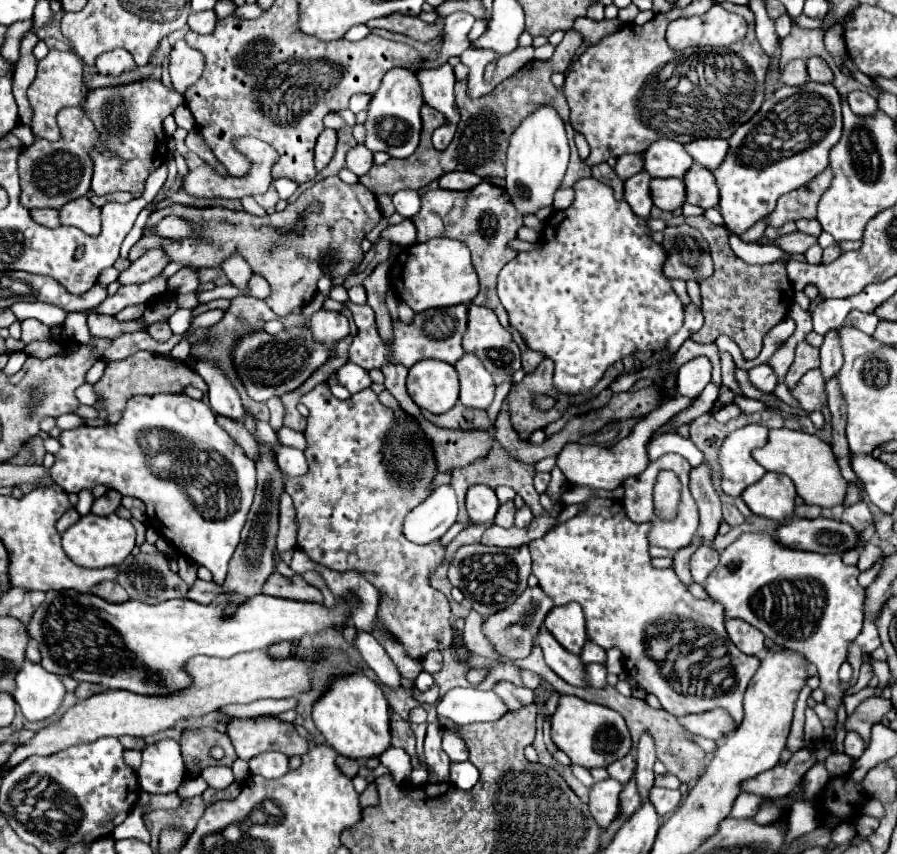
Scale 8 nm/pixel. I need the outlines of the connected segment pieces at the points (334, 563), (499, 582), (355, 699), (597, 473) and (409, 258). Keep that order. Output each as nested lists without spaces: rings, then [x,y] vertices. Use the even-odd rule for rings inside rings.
[[[319,384],[303,394],[301,404],[309,408],[307,418],[307,462],[309,472],[301,478],[289,478],[287,494],[293,498],[297,510],[297,548],[303,550],[315,564],[347,572],[355,570],[377,588],[381,594],[379,620],[393,632],[393,636],[407,648],[409,656],[423,660],[431,650],[445,650],[453,642],[451,610],[447,598],[429,586],[429,574],[441,564],[445,548],[435,542],[429,546],[415,546],[403,536],[403,520],[407,512],[419,506],[429,494],[427,486],[435,476],[435,458],[431,444],[423,436],[419,424],[403,410],[385,408],[377,394],[367,388],[353,394],[349,400],[337,400],[327,384]]]
[[[483,544],[461,546],[455,552],[447,570],[449,582],[455,588],[459,588],[471,602],[471,608],[475,612],[481,612],[481,616],[485,618],[513,604],[527,588],[529,574],[531,574],[531,554],[527,546],[521,548],[493,548]]]
[[[365,674],[335,678],[331,690],[313,706],[313,722],[327,744],[345,758],[379,758],[391,746],[389,702],[381,688]]]
[[[677,396],[675,400],[669,400],[667,404],[661,404],[661,408],[655,408],[653,412],[649,412],[647,416],[643,416],[637,424],[635,430],[623,438],[621,442],[617,442],[613,448],[603,448],[603,446],[583,446],[583,444],[567,444],[561,454],[557,456],[557,466],[561,468],[561,472],[565,474],[565,478],[569,480],[569,484],[581,484],[581,486],[591,486],[595,490],[615,490],[625,478],[635,476],[639,472],[643,472],[647,468],[649,456],[647,456],[647,442],[649,438],[661,428],[665,426],[677,412],[681,412],[687,404],[691,404],[691,398],[685,396]]]
[[[435,238],[403,248],[393,260],[389,280],[397,296],[405,300],[413,312],[469,304],[479,292],[479,280],[471,264],[469,248],[463,242],[451,238]]]

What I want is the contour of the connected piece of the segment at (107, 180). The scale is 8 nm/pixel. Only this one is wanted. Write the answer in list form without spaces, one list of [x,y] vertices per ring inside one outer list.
[[[145,78],[139,82],[123,86],[107,86],[87,90],[83,112],[95,124],[103,136],[105,148],[111,156],[97,156],[97,150],[91,152],[93,158],[93,178],[91,190],[97,196],[109,192],[131,192],[141,194],[147,176],[159,168],[167,158],[167,136],[163,130],[163,118],[175,112],[183,104],[183,96],[173,88],[163,86],[157,78]]]

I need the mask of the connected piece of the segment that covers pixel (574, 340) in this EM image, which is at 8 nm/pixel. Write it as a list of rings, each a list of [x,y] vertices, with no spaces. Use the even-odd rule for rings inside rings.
[[[585,178],[579,180],[575,186],[575,202],[567,208],[567,210],[559,210],[551,216],[551,220],[545,222],[545,236],[539,242],[541,248],[533,250],[533,252],[519,252],[501,272],[497,278],[497,296],[503,304],[503,308],[509,314],[509,322],[511,328],[515,328],[525,344],[531,350],[539,350],[543,352],[547,358],[551,358],[555,362],[555,386],[559,388],[559,392],[567,392],[567,394],[577,394],[577,392],[587,392],[591,390],[603,376],[603,372],[617,360],[623,360],[629,354],[635,354],[639,350],[649,350],[649,352],[659,352],[667,338],[673,336],[681,324],[683,324],[683,304],[679,300],[679,296],[673,292],[669,280],[663,276],[663,260],[665,260],[665,248],[661,244],[655,244],[651,240],[651,230],[647,228],[647,220],[639,220],[639,216],[635,216],[629,208],[629,204],[625,200],[617,202],[613,196],[613,190],[607,184],[595,182],[595,178]]]

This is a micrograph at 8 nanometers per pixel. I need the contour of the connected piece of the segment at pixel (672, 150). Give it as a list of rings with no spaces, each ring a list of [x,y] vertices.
[[[659,140],[643,152],[643,170],[651,178],[683,178],[691,164],[693,160],[683,144],[675,140]]]

